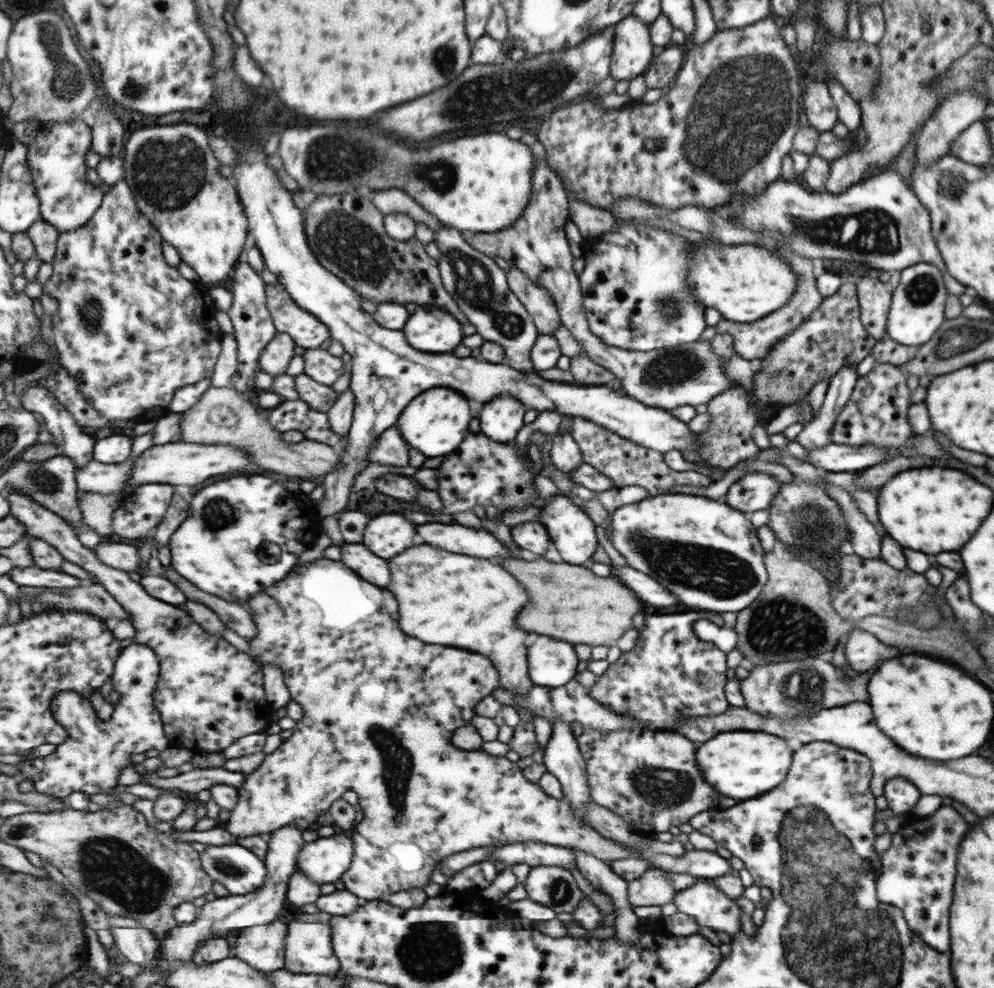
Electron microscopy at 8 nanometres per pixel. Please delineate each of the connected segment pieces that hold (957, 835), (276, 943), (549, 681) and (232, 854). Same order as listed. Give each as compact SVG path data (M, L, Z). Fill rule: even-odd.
M942 806L934 815L922 818L922 822L916 822L912 826L903 824L899 831L893 835L890 848L882 853L881 876L877 883L878 896L882 901L885 901L886 905L901 908L909 927L917 933L920 939L939 953L946 952L951 948L951 936L948 934L948 908L952 904L952 886L954 886L957 874L957 848L966 832L968 832L966 820L956 810L952 810L948 806ZM898 836L904 840L902 862L900 862L900 848L896 846L896 844L900 844L897 841L900 840Z
M278 920L243 929L238 934L235 956L264 972L286 969L288 928L288 923Z
M538 636L528 657L529 677L536 686L558 688L576 678L579 660L572 643Z
M239 843L210 845L201 853L203 867L229 889L232 895L246 895L260 890L269 878L265 860Z

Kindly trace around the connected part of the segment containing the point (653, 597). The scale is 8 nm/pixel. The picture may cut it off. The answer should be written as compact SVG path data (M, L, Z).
M611 566L611 574L624 582L640 601L651 608L674 606L680 601L650 576L628 566Z

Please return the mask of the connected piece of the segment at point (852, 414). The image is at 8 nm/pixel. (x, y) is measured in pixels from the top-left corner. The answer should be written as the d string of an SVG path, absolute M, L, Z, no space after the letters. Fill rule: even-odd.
M876 363L868 374L857 380L856 386L850 395L850 400L838 413L829 437L832 443L864 447L865 445L879 446L880 448L907 448L916 436L916 430L908 426L908 386L906 376L898 370L897 366L888 363Z

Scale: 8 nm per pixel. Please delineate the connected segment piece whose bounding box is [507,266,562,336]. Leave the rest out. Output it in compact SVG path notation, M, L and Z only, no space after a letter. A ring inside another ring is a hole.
M510 267L507 271L507 283L510 290L524 304L533 318L540 335L555 336L556 330L562 326L558 307L545 288L532 282L522 271Z

